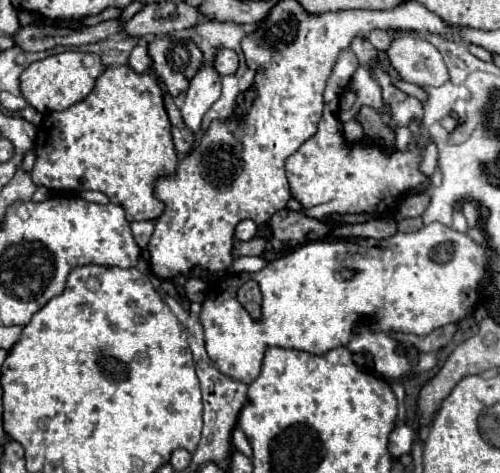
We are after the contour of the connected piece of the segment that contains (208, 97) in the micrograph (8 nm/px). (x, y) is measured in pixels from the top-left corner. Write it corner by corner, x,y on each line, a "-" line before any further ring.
204,63
198,75
190,81
186,101
180,109
186,129
190,129
192,133
200,131
204,113
218,97
220,97
220,75
214,71
212,63

